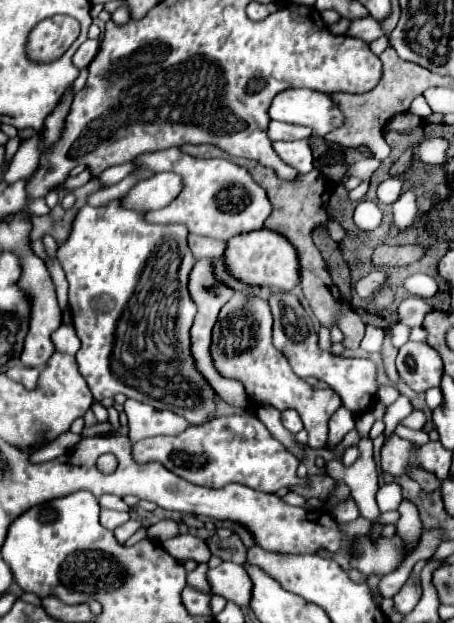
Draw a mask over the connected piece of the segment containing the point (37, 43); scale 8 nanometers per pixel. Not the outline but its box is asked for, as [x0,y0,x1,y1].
[28,16,80,62]

